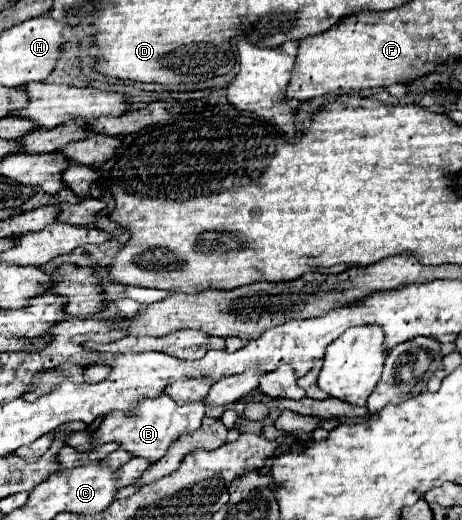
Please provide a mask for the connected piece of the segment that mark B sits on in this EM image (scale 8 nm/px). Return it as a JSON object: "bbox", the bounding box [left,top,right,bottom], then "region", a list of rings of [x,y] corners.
{"bbox":[91,394,205,464],"region":[[[161,394],[157,398],[147,398],[139,402],[135,416],[107,416],[101,426],[93,432],[93,444],[91,450],[97,450],[99,446],[107,442],[119,444],[121,450],[129,452],[131,456],[145,458],[147,462],[155,464],[167,448],[183,434],[191,434],[201,426],[201,420],[205,416],[203,402],[187,402],[179,406],[171,396]]]}

